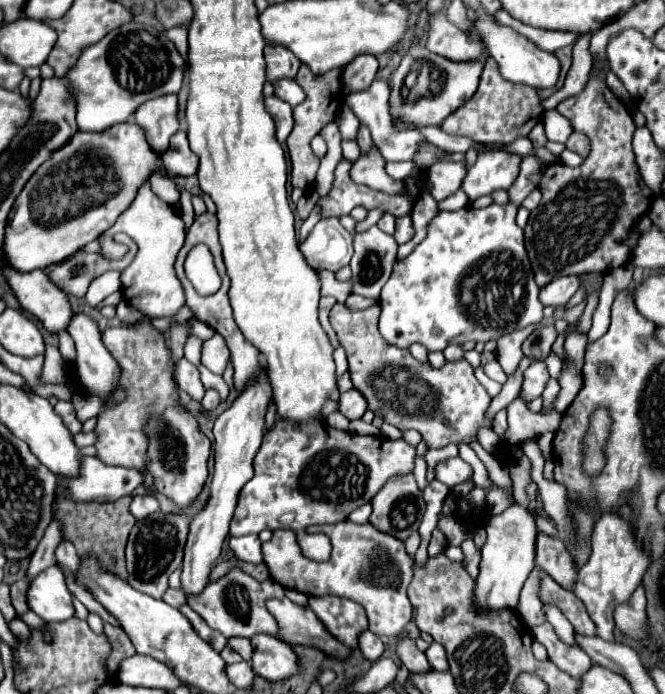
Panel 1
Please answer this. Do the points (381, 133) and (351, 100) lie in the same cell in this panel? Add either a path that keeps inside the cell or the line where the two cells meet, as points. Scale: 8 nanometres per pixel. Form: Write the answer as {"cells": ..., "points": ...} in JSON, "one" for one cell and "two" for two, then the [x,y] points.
{"cells":"one","points":[[369,116]]}

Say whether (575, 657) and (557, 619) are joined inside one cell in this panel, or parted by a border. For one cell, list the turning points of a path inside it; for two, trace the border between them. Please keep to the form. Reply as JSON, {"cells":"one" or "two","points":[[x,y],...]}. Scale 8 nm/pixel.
{"cells":"two","points":[[544,620],[551,624],[554,628],[554,633],[562,643],[570,647],[579,646]]}

